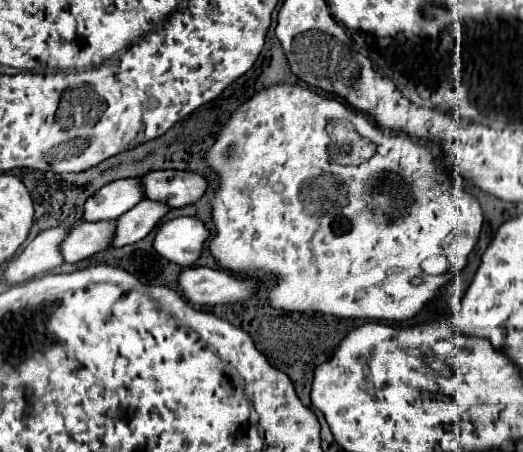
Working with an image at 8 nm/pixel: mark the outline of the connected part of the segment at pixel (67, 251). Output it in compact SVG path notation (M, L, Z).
M80 222L76 228L68 230L66 238L60 242L60 254L64 262L80 262L100 250L108 248L114 236L114 222Z

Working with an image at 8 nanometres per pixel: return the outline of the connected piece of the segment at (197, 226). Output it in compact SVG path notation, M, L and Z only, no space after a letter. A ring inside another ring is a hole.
M174 218L160 224L154 236L154 250L180 266L192 266L208 240L208 228L196 218Z

